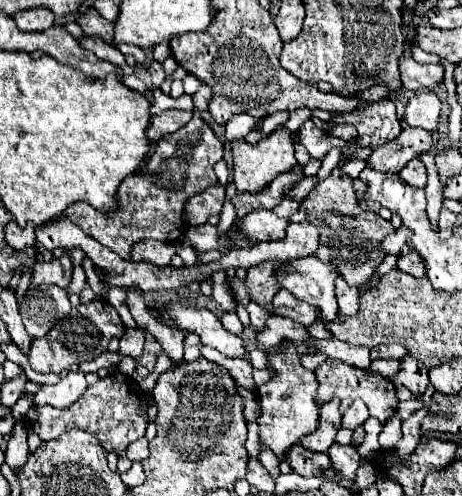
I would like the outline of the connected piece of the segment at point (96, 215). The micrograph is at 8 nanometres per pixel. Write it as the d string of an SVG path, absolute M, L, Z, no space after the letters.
M195 110L193 118L177 132L165 136L155 144L153 156L143 162L135 176L123 180L117 190L117 208L102 212L89 204L71 204L71 222L77 224L87 236L95 238L103 246L109 246L123 260L131 260L133 244L153 238L175 244L185 234L183 206L207 186L217 182L213 164L223 158L223 144L213 130L201 120Z

